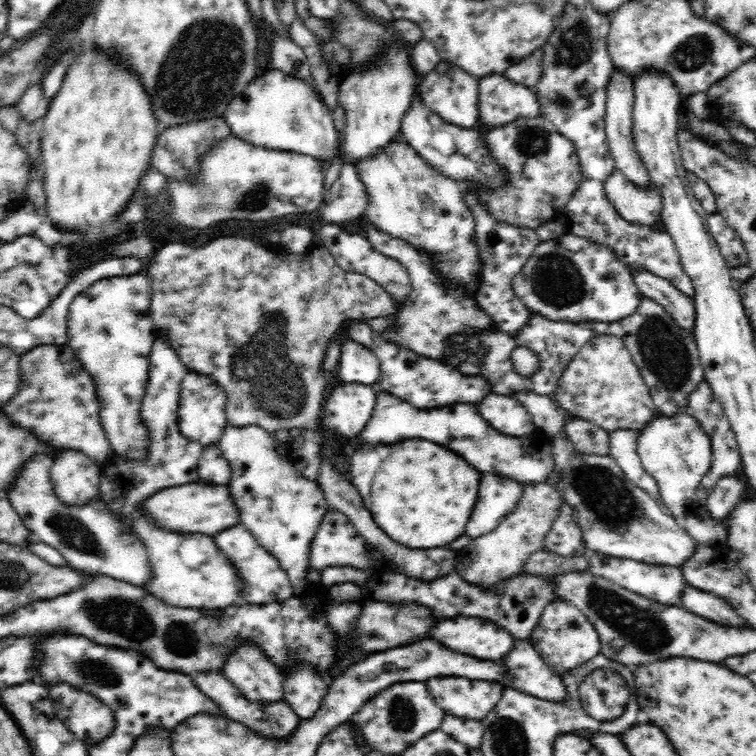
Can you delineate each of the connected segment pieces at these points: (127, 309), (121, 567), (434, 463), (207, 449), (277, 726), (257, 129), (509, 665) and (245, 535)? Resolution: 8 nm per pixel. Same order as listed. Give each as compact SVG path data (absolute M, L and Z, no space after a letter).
M146 272L104 277L89 284L88 288L74 297L66 319L66 337L68 337L66 347L74 351L82 369L92 379L96 399L98 399L100 424L104 429L113 457L119 458L122 462L142 462L150 456L150 450L152 450L152 431L144 423L142 411L149 382L148 356L157 330L154 317L150 313L152 296L154 296L154 287L152 287L150 275Z
M31 454L21 462L16 478L5 489L4 498L10 501L30 536L57 550L72 570L107 576L146 589L154 569L144 541L100 496L84 504L60 501L52 485L52 463L53 458L48 454Z
M406 440L392 446L364 448L360 446L350 458L349 480L362 494L368 510L376 524L396 542L408 548L442 548L452 544L456 538L466 534L474 504L478 500L478 488L483 473L472 463L466 462L460 454L426 440Z
M216 443L203 446L198 460L197 474L206 484L228 485L230 483L233 476L232 467Z
M203 670L189 676L204 694L220 705L228 718L241 722L248 728L266 735L266 737L288 736L301 719L284 699L258 702L246 697L246 695L240 693L240 689L236 688L222 671Z
M276 67L252 78L250 82L247 82L245 89L225 107L226 110L222 115L228 121L228 125L232 127L233 134L248 144L262 146L268 150L283 150L284 152L310 155L318 157L327 164L334 154L336 141L341 139L341 134L334 125L335 114L326 109L326 103L321 94L314 89L313 82L308 82L308 79L292 75L292 73Z
M516 639L512 650L509 650L508 654L500 660L502 660L503 676L505 677L499 683L504 688L516 689L528 696L556 704L564 704L568 700L568 687L562 681L562 677L550 670L550 667L540 658L527 639Z
M240 524L220 531L215 534L214 541L218 548L228 555L230 561L240 569L242 577L244 577L244 599L248 604L261 605L273 602L282 602L294 595L292 581L288 577L288 571L282 567L280 561L270 554L252 535L252 531L248 527Z

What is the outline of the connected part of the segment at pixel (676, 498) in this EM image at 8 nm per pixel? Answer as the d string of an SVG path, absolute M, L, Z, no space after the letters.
M688 409L676 414L676 416L665 416L657 413L652 420L644 425L644 428L639 430L637 451L644 469L659 483L662 499L666 503L665 509L677 519L691 515L698 504L694 499L696 498L697 488L700 486L702 478L710 471L712 454L714 454L712 437L704 429L704 425L690 414Z

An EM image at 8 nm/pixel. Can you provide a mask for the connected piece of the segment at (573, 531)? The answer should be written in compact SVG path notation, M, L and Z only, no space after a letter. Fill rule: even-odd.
M562 504L562 512L558 516L558 520L554 522L550 534L546 536L544 548L556 552L560 555L571 555L574 553L584 553L584 555L592 555L593 552L587 550L581 539L581 530L575 525L573 516L571 516L571 508Z

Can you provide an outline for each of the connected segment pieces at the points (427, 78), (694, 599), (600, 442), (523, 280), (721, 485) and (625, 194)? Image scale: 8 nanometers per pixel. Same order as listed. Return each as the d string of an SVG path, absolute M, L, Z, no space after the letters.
M440 59L432 70L422 76L418 91L422 95L422 99L424 99L424 103L434 113L438 113L438 116L444 117L444 120L456 126L469 129L479 119L478 83L478 77L474 77L474 75L458 65L453 65L444 59Z
M686 586L686 592L682 596L682 606L716 625L728 628L751 628L751 624L723 598L692 586Z
M574 417L564 425L564 435L584 454L607 456L610 452L610 432L588 420Z
M570 232L538 243L526 264L514 276L514 290L530 312L540 313L552 320L574 322L614 322L623 319L636 310L642 295L627 266L618 258L612 247Z
M735 476L720 478L713 491L707 497L708 511L714 519L724 519L730 516L736 503L744 496L750 495L747 484Z
M615 168L605 179L604 189L616 206L616 212L624 219L652 228L662 219L664 199L656 184L648 183L642 187Z

